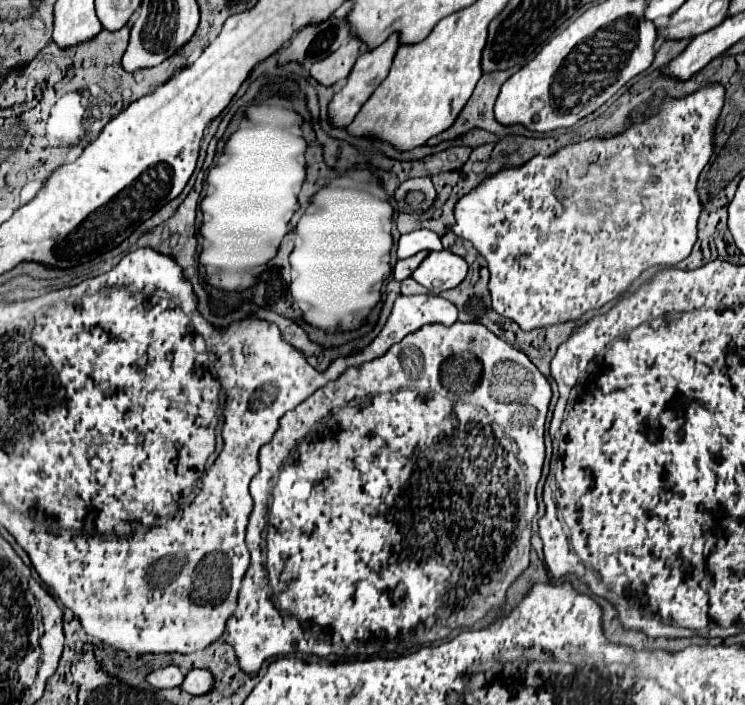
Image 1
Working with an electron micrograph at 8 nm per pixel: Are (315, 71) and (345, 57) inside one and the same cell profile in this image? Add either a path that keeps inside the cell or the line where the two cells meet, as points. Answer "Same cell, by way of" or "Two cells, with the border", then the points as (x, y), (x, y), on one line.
Same cell, by way of (330, 62)

